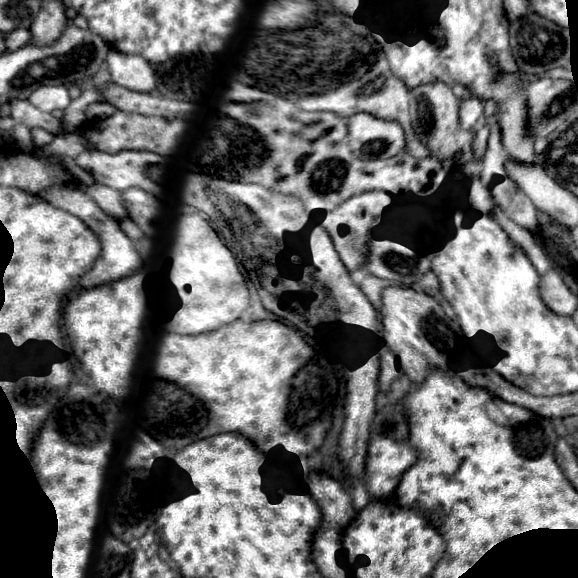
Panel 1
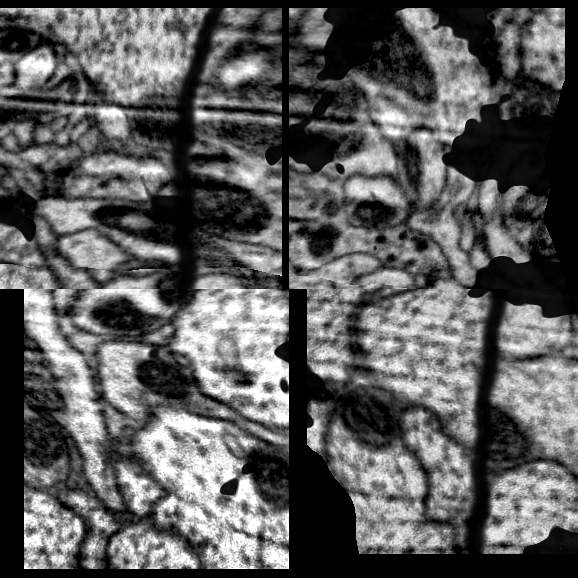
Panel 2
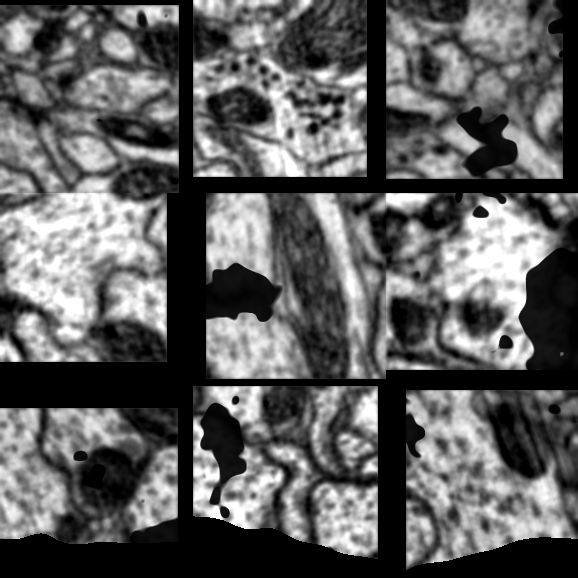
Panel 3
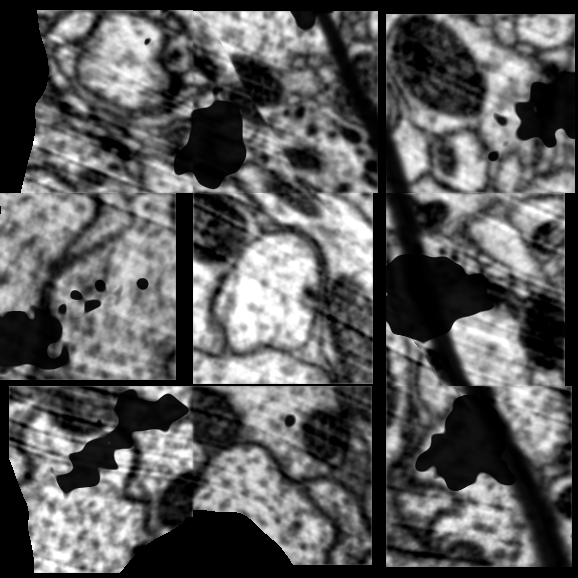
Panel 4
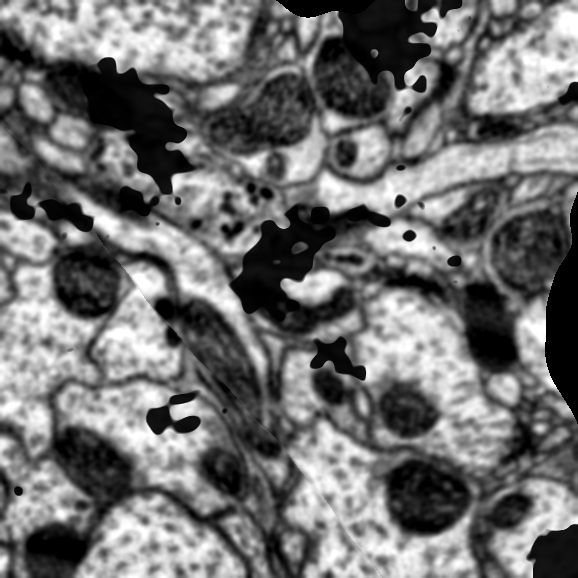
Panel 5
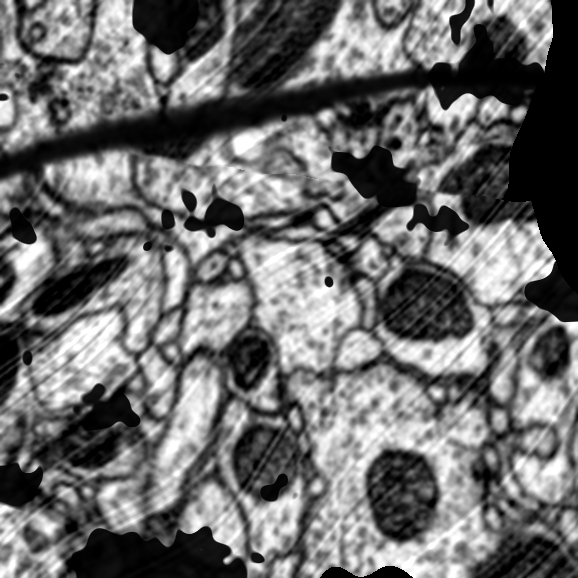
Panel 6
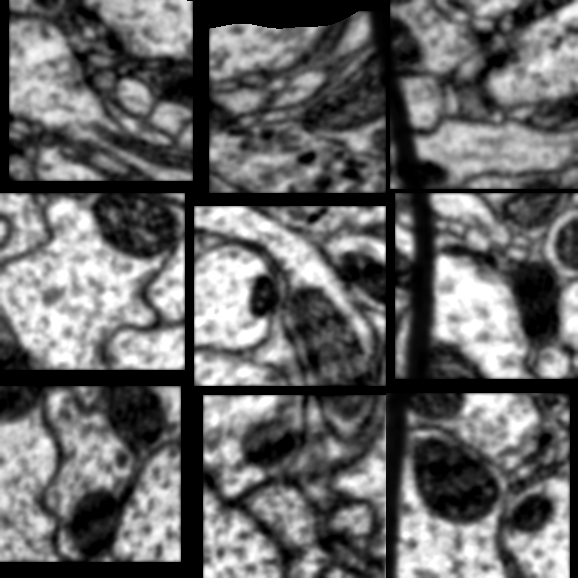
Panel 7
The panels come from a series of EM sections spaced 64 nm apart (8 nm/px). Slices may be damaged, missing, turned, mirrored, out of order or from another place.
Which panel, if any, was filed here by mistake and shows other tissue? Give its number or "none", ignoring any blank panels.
6

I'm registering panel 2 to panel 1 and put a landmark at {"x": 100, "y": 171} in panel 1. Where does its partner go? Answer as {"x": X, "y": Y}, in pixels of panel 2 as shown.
{"x": 54, "y": 218}

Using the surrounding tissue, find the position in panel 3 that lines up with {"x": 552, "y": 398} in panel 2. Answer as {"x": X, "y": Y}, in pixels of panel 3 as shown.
{"x": 256, "y": 361}

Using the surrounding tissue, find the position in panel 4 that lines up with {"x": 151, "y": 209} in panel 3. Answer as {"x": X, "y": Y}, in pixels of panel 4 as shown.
{"x": 221, "y": 278}

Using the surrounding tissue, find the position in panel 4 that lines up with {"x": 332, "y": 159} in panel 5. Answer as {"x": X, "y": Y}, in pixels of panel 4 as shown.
{"x": 431, "y": 155}

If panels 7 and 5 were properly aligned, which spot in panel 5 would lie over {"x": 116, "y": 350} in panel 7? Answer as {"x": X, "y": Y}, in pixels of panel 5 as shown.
{"x": 57, "y": 402}

